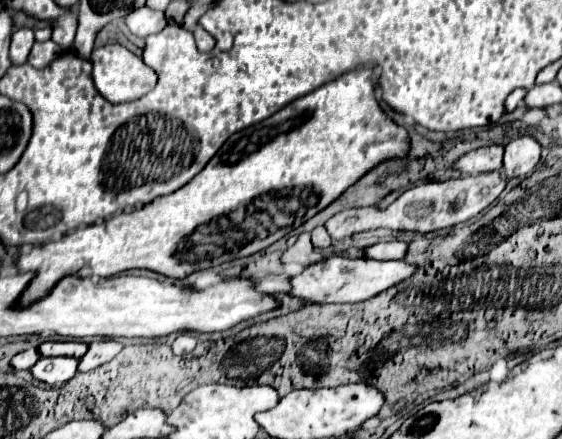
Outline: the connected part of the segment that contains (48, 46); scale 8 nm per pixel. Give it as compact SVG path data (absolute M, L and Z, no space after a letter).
M51 39L45 42L38 42L37 46L33 46L27 62L33 64L33 66L37 66L37 68L43 68L43 66L49 64L59 52L61 52L61 48Z

